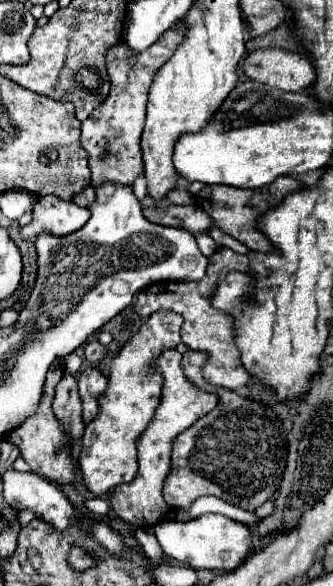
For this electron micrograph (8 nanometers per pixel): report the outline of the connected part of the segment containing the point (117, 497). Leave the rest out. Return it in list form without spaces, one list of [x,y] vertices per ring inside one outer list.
[[[169,349],[169,351],[163,351],[159,355],[159,359],[153,363],[155,371],[163,377],[161,403],[159,403],[151,423],[147,425],[143,435],[139,435],[139,439],[137,439],[137,463],[139,463],[137,477],[127,485],[115,487],[113,495],[109,499],[113,513],[131,527],[149,527],[149,525],[155,525],[165,519],[165,515],[169,513],[171,507],[167,507],[167,503],[161,495],[161,489],[163,489],[163,483],[171,469],[169,463],[171,463],[173,439],[175,439],[175,435],[179,435],[181,431],[191,427],[191,423],[195,423],[199,417],[207,415],[207,411],[211,411],[217,405],[217,395],[199,391],[195,385],[191,385],[183,377],[179,361],[181,361],[181,353],[175,349]]]

